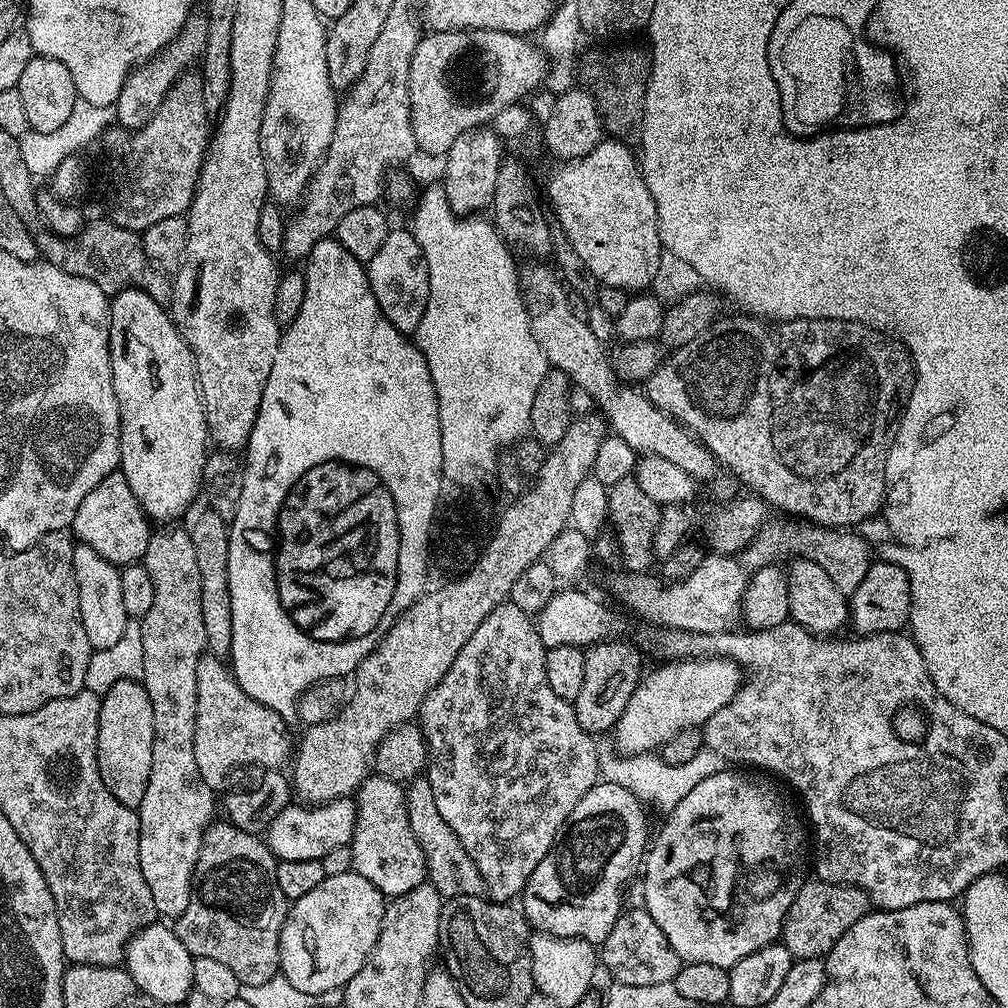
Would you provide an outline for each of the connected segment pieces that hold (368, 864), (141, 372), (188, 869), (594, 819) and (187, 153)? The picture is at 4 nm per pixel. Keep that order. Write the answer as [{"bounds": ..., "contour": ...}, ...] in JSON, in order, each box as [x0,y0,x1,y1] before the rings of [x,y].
[{"bounds":[352,774,428,898],"contour":[[[369,774],[354,793],[356,801],[356,825],[352,835],[352,871],[374,886],[386,898],[401,896],[425,883],[428,867],[410,830],[410,818],[406,814],[405,787],[399,780],[391,780],[379,774]]]},{"bounds":[108,288,210,522],"contour":[[[127,288],[125,292],[115,293],[110,300],[110,315],[108,317],[110,326],[110,362],[112,363],[112,381],[114,382],[114,394],[118,402],[120,411],[120,467],[126,482],[130,482],[130,490],[134,490],[134,498],[142,506],[142,510],[148,515],[152,522],[176,522],[180,515],[192,504],[192,499],[199,497],[202,492],[203,464],[210,453],[210,437],[208,434],[208,423],[204,417],[204,404],[200,401],[200,386],[196,382],[196,359],[192,356],[192,351],[188,349],[188,343],[180,336],[180,331],[176,329],[176,323],[172,320],[169,309],[165,305],[154,302],[150,294],[142,290]]]},{"bounds":[138,526,218,918],"contour":[[[160,526],[153,531],[150,542],[146,546],[146,554],[143,564],[154,582],[154,606],[150,606],[150,614],[146,614],[139,621],[140,632],[138,631],[138,642],[142,646],[142,666],[144,674],[142,683],[146,694],[150,694],[150,706],[154,706],[154,758],[150,758],[150,782],[146,782],[146,794],[142,794],[142,802],[138,809],[140,817],[140,837],[138,838],[138,862],[142,870],[142,878],[146,878],[146,886],[150,886],[150,894],[154,898],[154,906],[161,917],[169,916],[175,918],[181,916],[190,906],[192,897],[192,886],[196,875],[196,864],[200,854],[200,847],[208,833],[209,824],[213,823],[212,811],[217,811],[218,800],[215,800],[214,790],[206,786],[202,773],[198,771],[198,761],[194,758],[194,726],[196,725],[196,690],[198,688],[198,662],[206,654],[208,643],[206,642],[206,625],[202,623],[202,574],[198,570],[198,561],[194,558],[194,542],[190,542],[190,534],[187,527],[181,526]]]},{"bounds":[522,782,650,946],"contour":[[[597,782],[574,806],[564,829],[550,846],[546,858],[538,862],[534,874],[526,882],[522,893],[522,911],[525,920],[536,932],[549,932],[564,938],[582,938],[597,946],[603,945],[614,922],[620,917],[620,891],[632,875],[639,873],[646,849],[650,844],[648,820],[644,817],[645,805],[632,792],[621,784]]]},{"bounds":[104,82,210,234],"contour":[[[177,82],[168,91],[168,96],[160,104],[160,109],[139,125],[137,132],[127,132],[127,127],[112,126],[104,133],[104,180],[108,189],[104,200],[108,203],[107,219],[111,223],[129,228],[140,234],[145,228],[162,222],[162,218],[184,216],[192,205],[196,193],[196,183],[200,177],[200,167],[204,165],[204,154],[208,151],[210,139],[210,114],[204,109],[204,98],[199,87],[191,88],[185,82]]]}]

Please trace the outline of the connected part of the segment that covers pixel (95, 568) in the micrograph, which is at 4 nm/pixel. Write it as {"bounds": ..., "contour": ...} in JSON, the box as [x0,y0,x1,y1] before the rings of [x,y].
{"bounds":[72,543,130,650],"contour":[[[77,543],[72,549],[72,561],[74,562],[74,582],[78,582],[78,610],[82,614],[82,627],[86,630],[86,638],[93,650],[114,646],[118,638],[129,635],[130,618],[126,614],[126,605],[122,603],[122,578],[120,568],[115,564],[106,562],[102,554],[90,550],[90,546]]]}

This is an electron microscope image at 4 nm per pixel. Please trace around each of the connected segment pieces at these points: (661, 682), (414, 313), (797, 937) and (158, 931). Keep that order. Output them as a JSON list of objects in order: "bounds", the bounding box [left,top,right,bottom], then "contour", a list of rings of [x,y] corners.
[{"bounds":[614,656,742,754],"contour":[[[698,656],[664,662],[661,668],[656,668],[652,673],[645,675],[640,683],[636,685],[634,694],[630,694],[630,700],[626,702],[626,708],[616,722],[614,737],[616,736],[615,751],[620,754],[639,754],[641,752],[652,752],[659,744],[668,744],[679,732],[687,733],[703,726],[708,719],[722,706],[726,706],[733,700],[736,693],[742,687],[742,676],[740,680],[741,665],[735,660],[729,660],[727,656]]]},{"bounds":[366,227,430,334],"contour":[[[393,227],[386,242],[382,242],[378,254],[367,260],[366,271],[370,290],[382,314],[390,322],[390,326],[405,334],[415,334],[418,330],[418,322],[422,322],[422,314],[426,310],[426,302],[430,294],[430,274],[426,266],[426,258],[422,254],[422,246],[418,246],[412,231],[407,227]]]},{"bounds":[782,878,870,960],"contour":[[[819,878],[805,879],[798,890],[794,902],[784,919],[782,942],[798,960],[815,960],[827,957],[828,951],[858,922],[858,918],[867,916],[870,901],[867,892],[855,888],[853,884],[831,884]]]},{"bounds":[126,922,194,1006],"contour":[[[153,922],[141,932],[136,933],[128,943],[126,967],[132,981],[143,995],[170,1006],[183,1005],[193,992],[194,958],[178,938],[178,934],[164,922]]]}]

